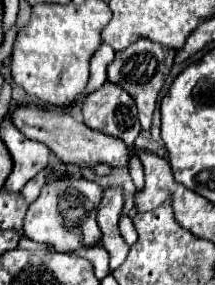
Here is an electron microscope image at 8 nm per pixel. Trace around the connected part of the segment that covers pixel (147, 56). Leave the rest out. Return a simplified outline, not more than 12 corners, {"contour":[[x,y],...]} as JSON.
{"contour":[[139,39],[117,51],[107,81],[135,99],[151,129],[175,49]]}

